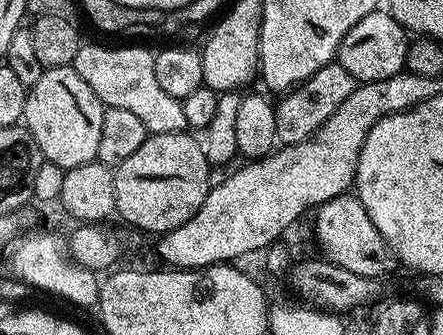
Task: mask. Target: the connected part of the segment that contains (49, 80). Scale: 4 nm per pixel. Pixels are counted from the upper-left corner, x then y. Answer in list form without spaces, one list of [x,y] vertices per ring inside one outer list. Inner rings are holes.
[[[54,66],[45,69],[38,84],[30,87],[22,122],[34,136],[44,160],[58,164],[66,171],[78,168],[78,164],[97,161],[105,109],[94,88],[78,76],[74,67]]]

